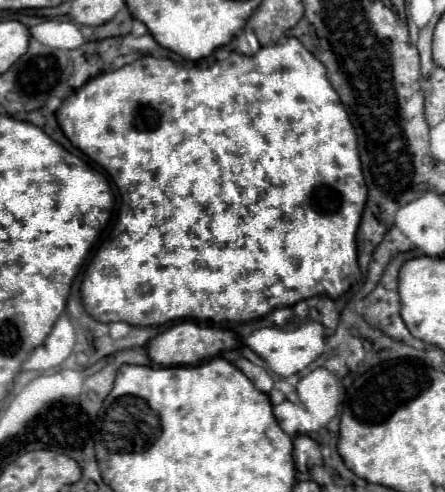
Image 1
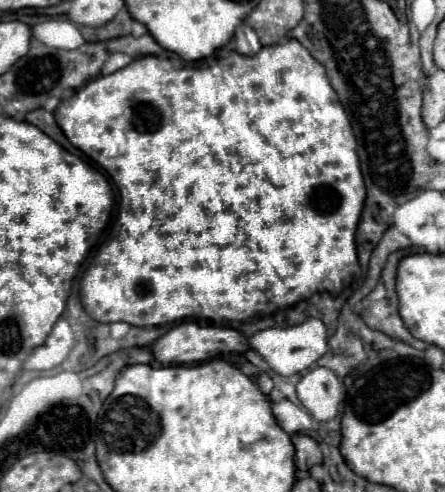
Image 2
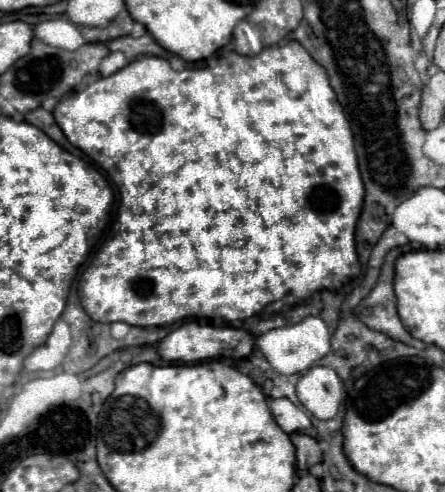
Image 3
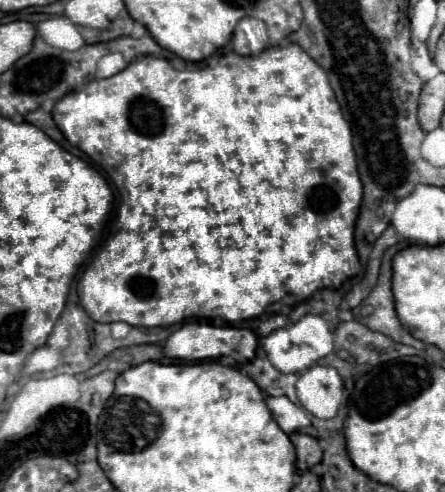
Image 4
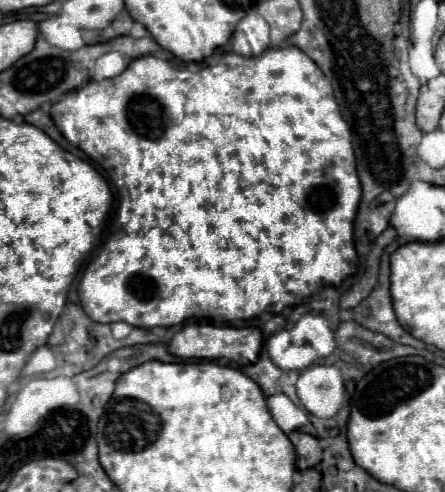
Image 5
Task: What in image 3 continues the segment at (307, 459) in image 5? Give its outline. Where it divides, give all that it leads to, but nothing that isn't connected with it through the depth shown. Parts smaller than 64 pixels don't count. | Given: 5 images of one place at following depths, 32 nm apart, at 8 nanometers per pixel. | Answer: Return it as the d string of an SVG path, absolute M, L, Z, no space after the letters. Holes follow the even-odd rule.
M290 434L292 444L296 446L296 466L306 472L310 466L322 462L322 450L318 442L306 434Z

